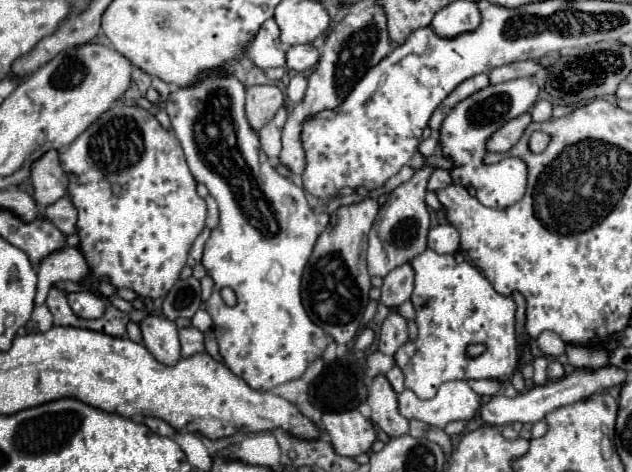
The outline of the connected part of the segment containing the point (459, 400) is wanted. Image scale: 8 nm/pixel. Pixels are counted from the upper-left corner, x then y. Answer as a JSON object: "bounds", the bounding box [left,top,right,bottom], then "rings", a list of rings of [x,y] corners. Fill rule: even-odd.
{"bounds":[397,380,481,428],"rings":[[[463,380],[443,382],[437,394],[429,400],[417,398],[411,390],[403,390],[397,400],[399,412],[407,420],[417,418],[439,428],[445,428],[453,420],[471,420],[481,404],[481,396],[477,396]]]}

